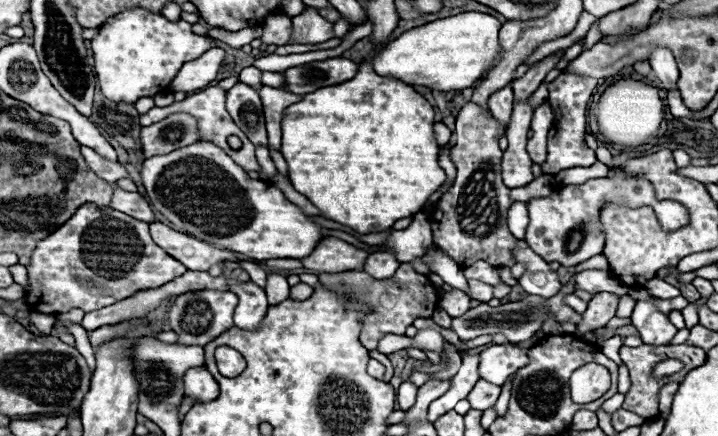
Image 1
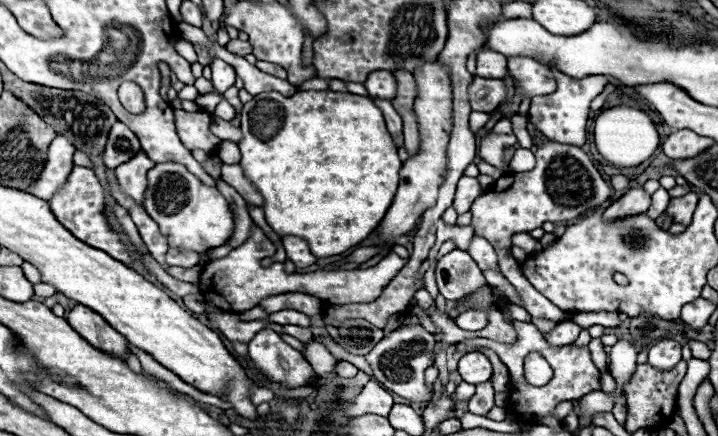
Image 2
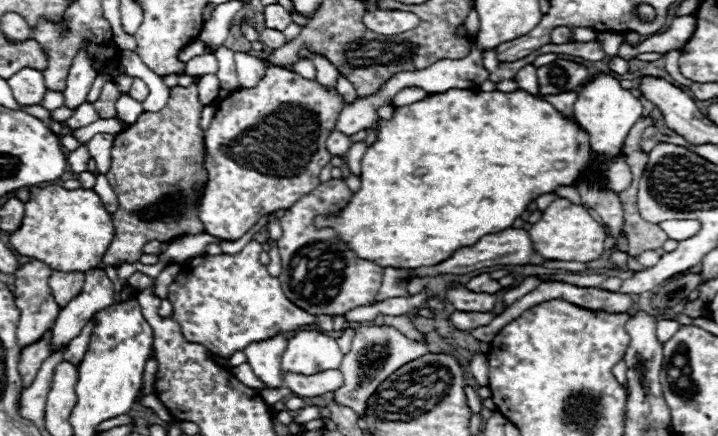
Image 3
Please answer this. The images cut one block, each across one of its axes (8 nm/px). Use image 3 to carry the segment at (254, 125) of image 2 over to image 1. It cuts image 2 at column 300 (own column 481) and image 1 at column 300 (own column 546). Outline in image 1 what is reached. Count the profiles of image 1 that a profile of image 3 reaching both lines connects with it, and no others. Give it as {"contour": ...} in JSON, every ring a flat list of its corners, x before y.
{"contour":[[366,62,360,64,360,70,352,80,346,80,344,84,336,84,336,86,318,88,316,92,306,94,302,102,288,106,284,112,284,118,282,118,282,156,288,162,288,172,290,172,290,180,292,180,294,188,300,194,304,194,326,218,340,222,344,226,350,226,352,230,356,230,360,234,368,234,368,232,372,234,372,232,388,230,394,226,396,220,414,216,416,212,422,210,428,196,432,196,446,180,446,174,438,164,438,150,440,150,440,146,438,146,436,136,434,136,434,108,430,106,430,102,426,98,422,98,418,92,414,92,410,86,402,86,400,80,378,76,370,68,370,64,366,64]]}

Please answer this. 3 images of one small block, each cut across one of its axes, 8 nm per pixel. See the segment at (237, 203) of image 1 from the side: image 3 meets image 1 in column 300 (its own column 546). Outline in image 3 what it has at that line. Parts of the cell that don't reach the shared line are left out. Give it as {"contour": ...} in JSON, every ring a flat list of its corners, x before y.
{"contour":[[556,198,546,208,542,218,536,224,532,224,528,234,534,242,534,250,538,250,538,254,542,254,546,260,592,262,604,254,604,228,582,206,576,206,566,198]]}

